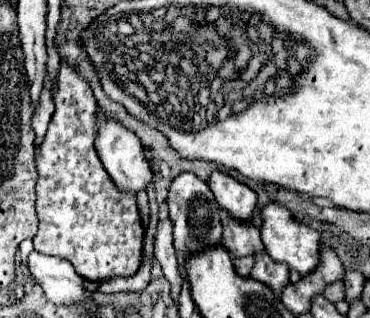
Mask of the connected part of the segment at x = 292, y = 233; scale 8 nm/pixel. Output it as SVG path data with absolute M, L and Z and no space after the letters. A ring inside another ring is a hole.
M269 202L267 206L263 206L261 218L263 218L261 238L263 238L265 250L269 252L269 256L273 256L277 262L285 262L289 268L297 270L301 276L309 274L319 262L319 248L321 248L319 246L319 234L313 228L297 222L293 218L293 214L277 202Z

